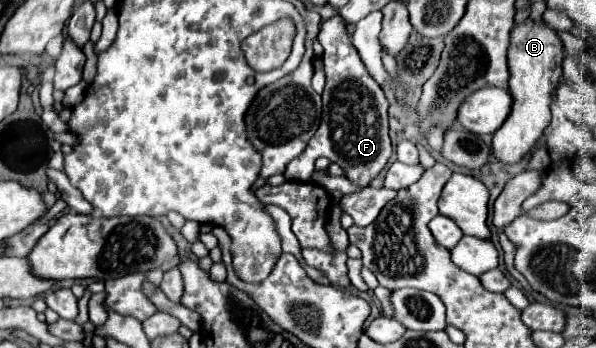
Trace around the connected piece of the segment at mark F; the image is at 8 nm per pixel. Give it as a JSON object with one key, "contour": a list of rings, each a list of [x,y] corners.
{"contour":[[[341,16],[325,20],[321,24],[317,40],[325,50],[323,64],[327,86],[323,92],[323,116],[307,148],[301,152],[301,156],[287,164],[285,178],[307,182],[315,170],[315,160],[319,156],[325,156],[331,162],[339,164],[345,170],[345,176],[351,176],[351,182],[355,186],[365,188],[385,168],[393,152],[387,124],[387,98],[383,90],[377,88],[377,82],[371,76],[367,76],[359,52],[351,44],[347,22]]]}

